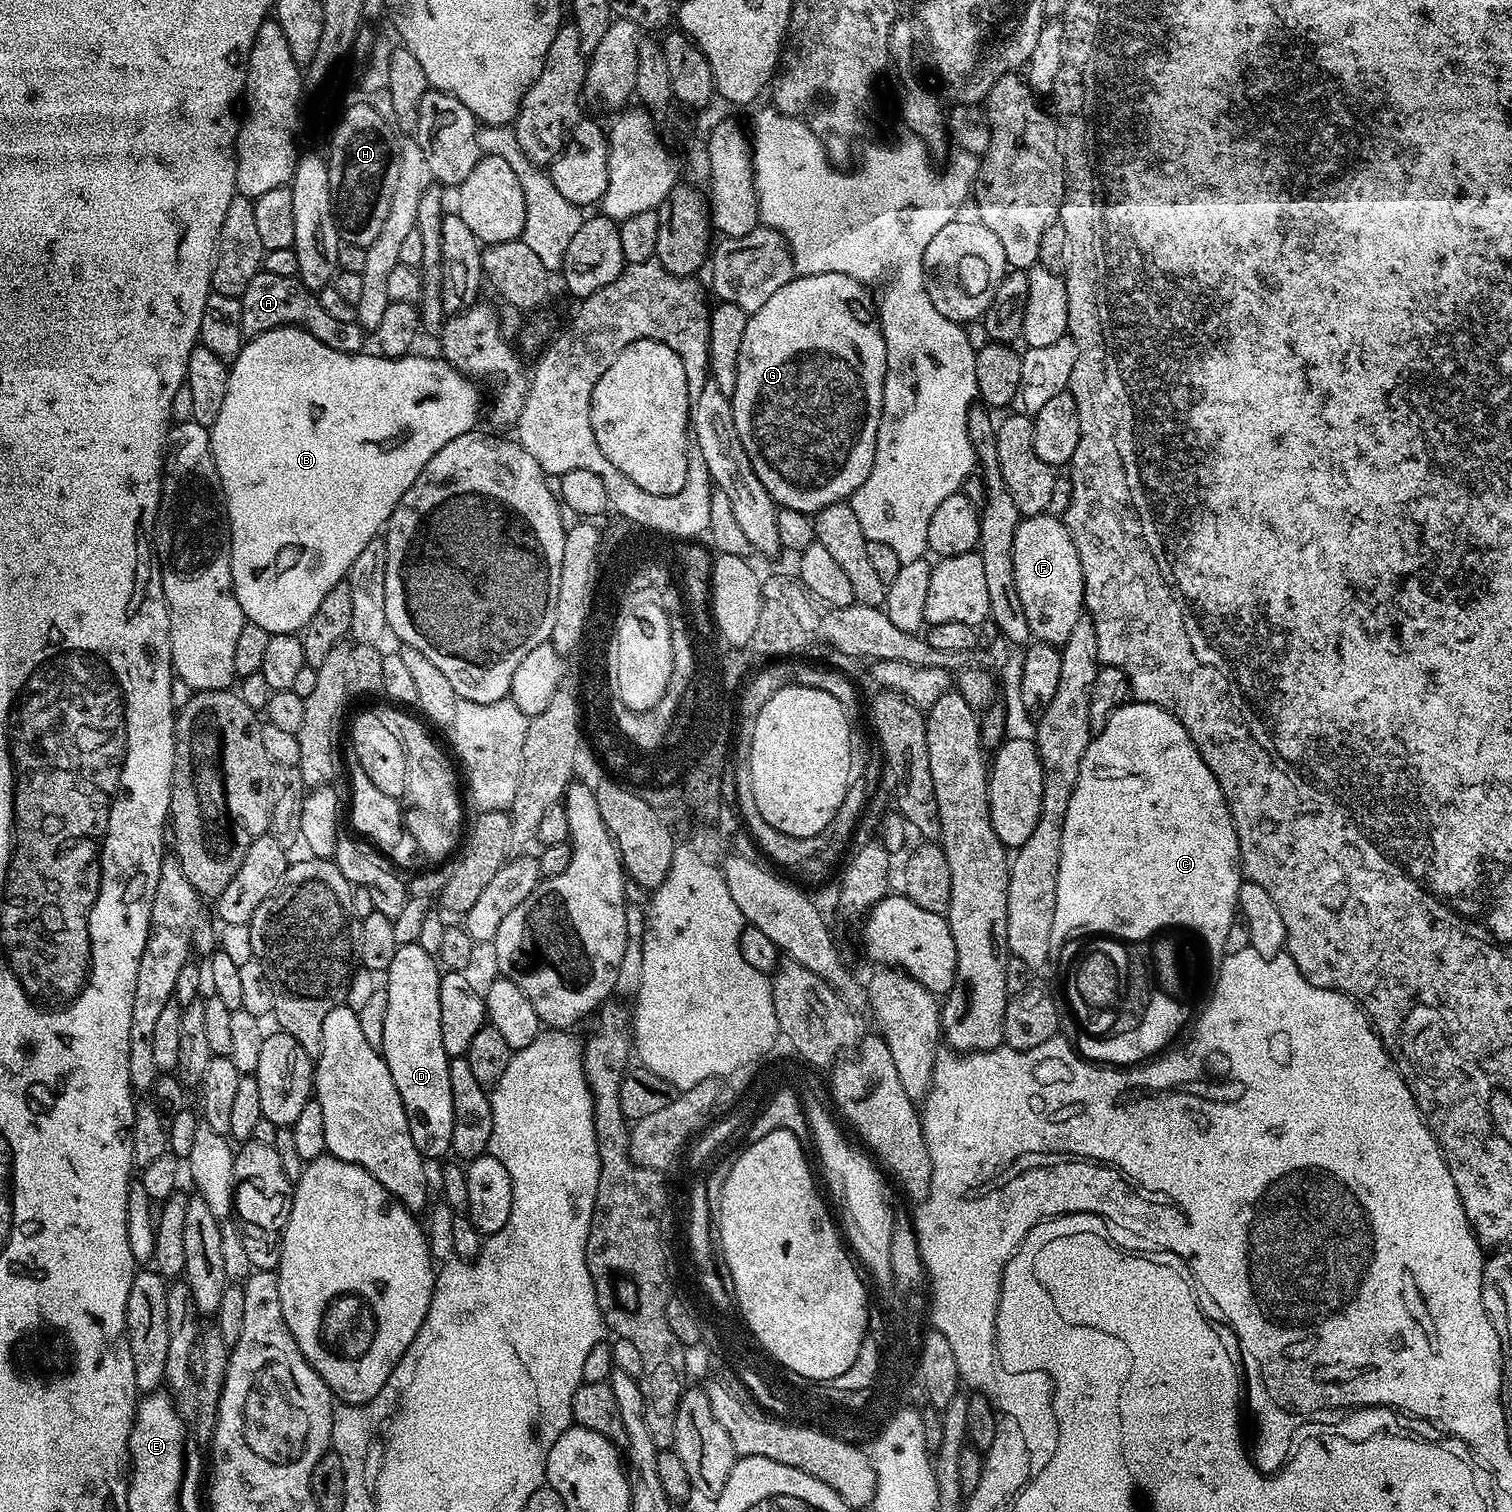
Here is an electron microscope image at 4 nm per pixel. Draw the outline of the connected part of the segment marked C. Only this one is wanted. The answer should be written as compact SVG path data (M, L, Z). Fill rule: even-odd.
M1129 702L1122 705L1114 710L1103 730L1095 733L1088 741L1088 749L1078 770L1074 794L1070 794L1070 806L1066 810L1066 822L1062 826L1062 858L1058 866L1058 890L1054 902L1054 927L1050 929L1049 957L1059 957L1060 950L1064 947L1064 936L1072 932L1072 928L1098 928L1101 933L1105 928L1112 928L1112 932L1124 932L1124 936L1144 936L1144 932L1152 932L1155 924L1172 924L1172 920L1180 920L1180 926L1186 926L1195 935L1205 939L1211 945L1212 955L1223 960L1226 955L1226 934L1230 930L1230 922L1238 915L1236 899L1242 883L1239 854L1232 812L1228 809L1220 784L1206 766L1190 734L1186 734L1182 722L1153 704Z

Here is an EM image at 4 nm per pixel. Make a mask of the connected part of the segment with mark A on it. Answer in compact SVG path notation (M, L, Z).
M262 270L257 276L250 278L250 286L246 286L239 301L245 337L251 338L275 328L295 326L314 334L318 342L326 342L330 350L359 353L363 349L360 347L364 344L365 329L356 322L338 322L338 318L326 314L326 310L322 310L319 295L297 277L282 278L282 274L270 274Z

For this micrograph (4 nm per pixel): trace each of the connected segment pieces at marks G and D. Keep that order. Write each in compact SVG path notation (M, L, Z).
M810 274L809 276L797 275L790 282L786 282L786 286L782 286L782 290L777 290L772 297L765 302L756 312L749 315L746 322L746 334L742 334L742 350L738 350L738 382L734 386L734 394L732 397L732 409L734 410L734 426L738 426L738 438L742 438L742 446L746 450L746 454L750 458L750 462L754 466L754 474L758 474L758 482L762 482L762 486L766 486L766 494L770 494L770 498L777 506L781 508L789 508L790 510L802 510L809 514L820 512L826 506L838 504L847 501L858 490L858 486L862 486L862 482L866 482L866 478L870 478L870 470L874 466L874 450L876 449L876 435L878 434L878 426L880 425L880 415L882 414L882 402L884 401L884 383L886 382L886 370L888 363L886 362L886 342L884 335L880 329L880 321L878 319L878 308L874 303L872 296L867 287L858 283L854 278L850 278L846 274Z
M415 942L401 943L397 947L394 958L390 961L386 973L386 1026L382 1030L384 1047L382 1055L386 1066L390 1066L390 1078L394 1078L394 1086L398 1086L398 1094L402 1098L402 1106L406 1110L406 1118L410 1122L410 1138L414 1138L414 1146L418 1146L420 1155L448 1156L452 1147L454 1134L454 1102L450 1098L449 1057L446 1046L442 1046L442 1014L440 1013L440 978L442 969L437 957L430 955Z

